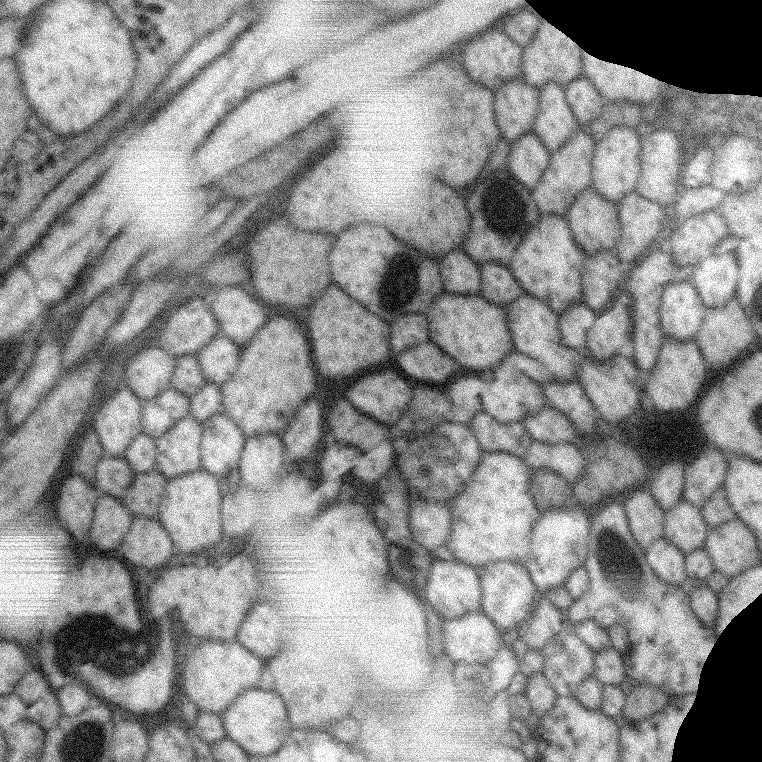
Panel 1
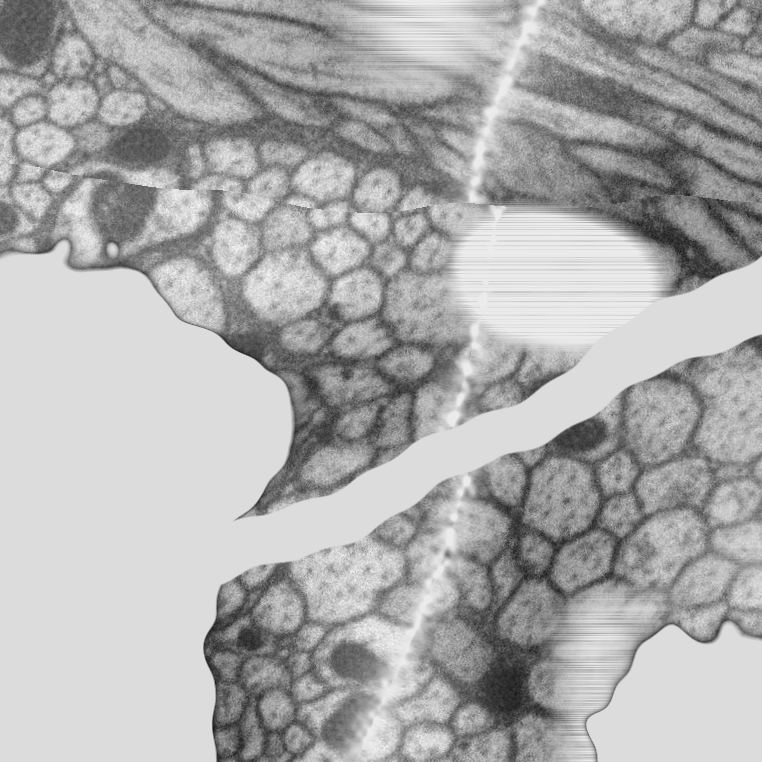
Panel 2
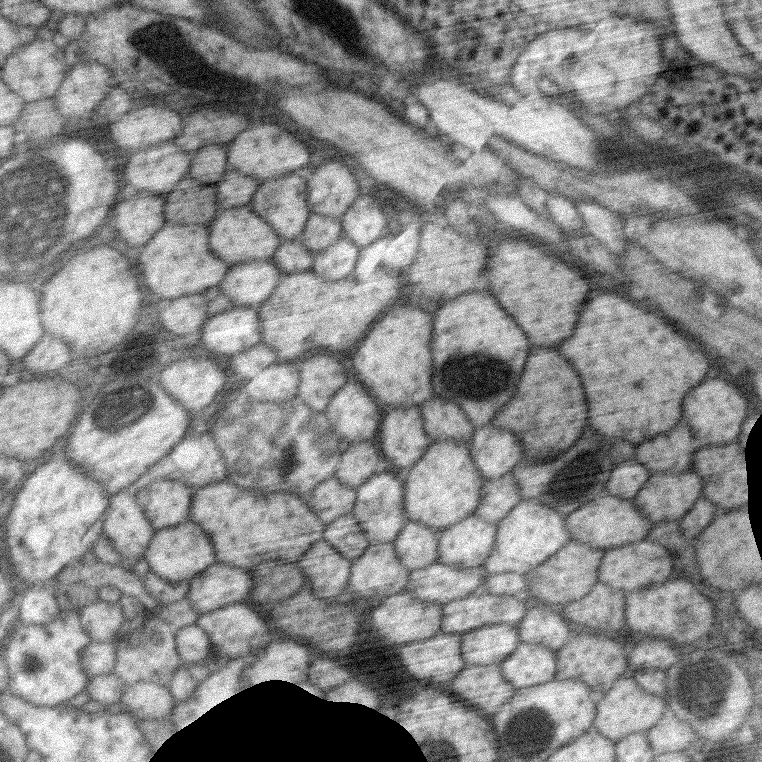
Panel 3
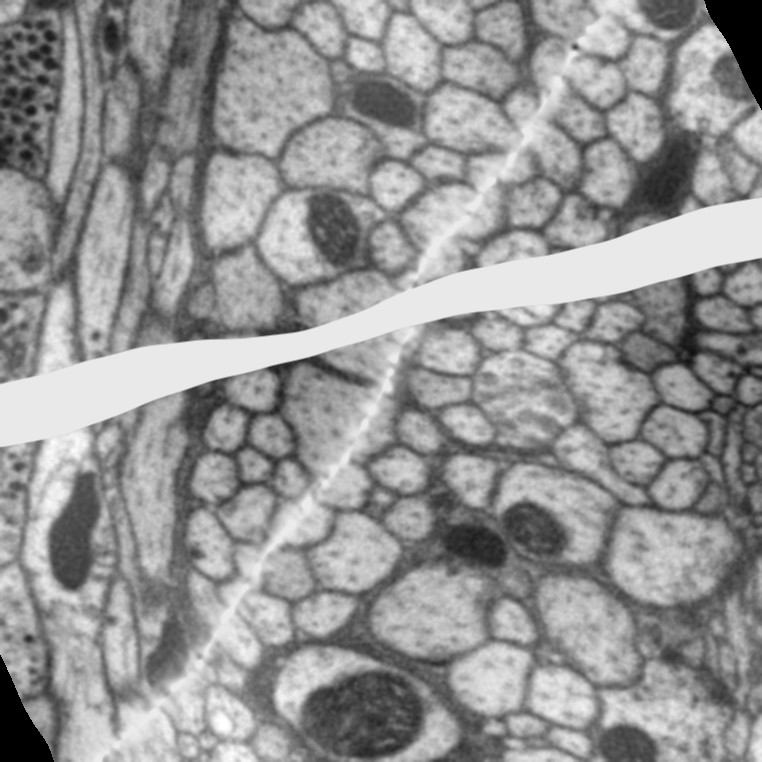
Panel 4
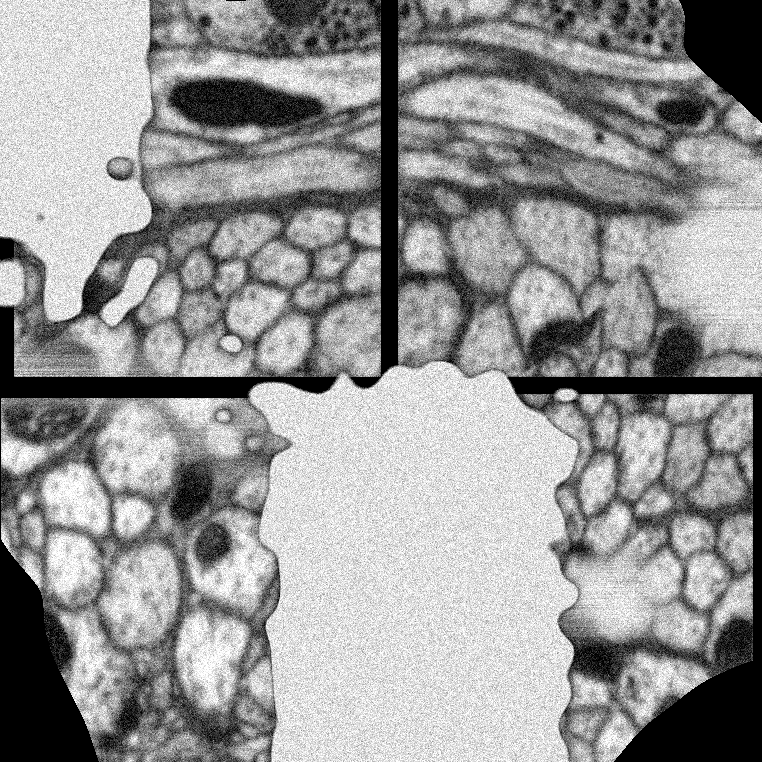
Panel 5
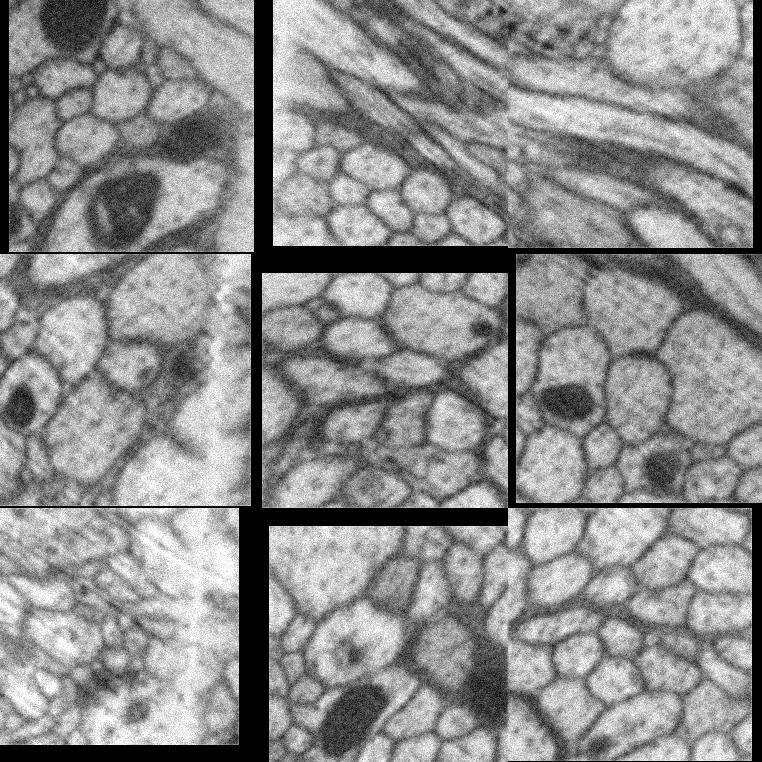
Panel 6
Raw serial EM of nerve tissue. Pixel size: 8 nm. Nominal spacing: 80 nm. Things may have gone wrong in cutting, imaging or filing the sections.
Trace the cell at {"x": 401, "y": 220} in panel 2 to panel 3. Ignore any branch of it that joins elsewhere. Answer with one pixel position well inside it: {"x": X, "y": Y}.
{"x": 320, "y": 233}

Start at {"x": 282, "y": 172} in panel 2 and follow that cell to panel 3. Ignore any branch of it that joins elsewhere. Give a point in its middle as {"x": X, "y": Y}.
{"x": 208, "y": 163}

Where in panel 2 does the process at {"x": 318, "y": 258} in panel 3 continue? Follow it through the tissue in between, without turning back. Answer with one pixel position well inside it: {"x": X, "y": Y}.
{"x": 432, "y": 253}

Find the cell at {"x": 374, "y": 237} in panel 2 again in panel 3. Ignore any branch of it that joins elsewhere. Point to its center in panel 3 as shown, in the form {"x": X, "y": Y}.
{"x": 282, "y": 203}

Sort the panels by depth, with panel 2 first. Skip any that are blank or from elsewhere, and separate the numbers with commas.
2, 6, 1, 5, 4, 3

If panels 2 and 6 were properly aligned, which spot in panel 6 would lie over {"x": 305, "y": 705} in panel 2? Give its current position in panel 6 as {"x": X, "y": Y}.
{"x": 307, "y": 706}

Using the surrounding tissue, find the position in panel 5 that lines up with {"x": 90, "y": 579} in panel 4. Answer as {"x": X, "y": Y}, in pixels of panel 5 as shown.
{"x": 192, "y": 117}

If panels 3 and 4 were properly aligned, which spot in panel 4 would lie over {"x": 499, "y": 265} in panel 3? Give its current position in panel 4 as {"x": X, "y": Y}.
{"x": 230, "y": 246}

